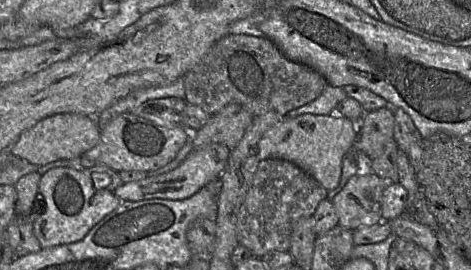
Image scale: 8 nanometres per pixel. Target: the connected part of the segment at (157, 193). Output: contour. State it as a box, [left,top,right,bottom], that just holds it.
[113,144,230,201]

